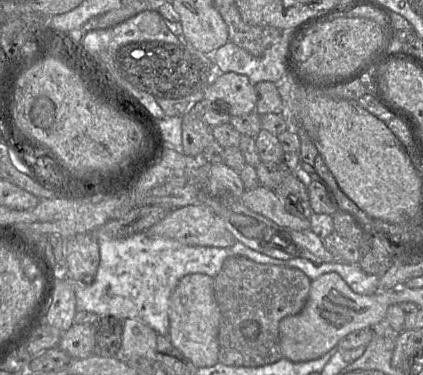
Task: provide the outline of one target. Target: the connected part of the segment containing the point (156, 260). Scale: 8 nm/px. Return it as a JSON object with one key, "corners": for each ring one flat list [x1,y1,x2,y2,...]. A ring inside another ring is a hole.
{"corners":[[146,232,123,239,98,239,100,261,92,281,72,281,76,312,88,311,99,317,119,320,135,318,143,321,159,335,169,334,169,298,184,276,202,273,214,278,224,261,231,256,243,256,259,264,287,266,301,270,311,281,323,274,335,272,350,289,360,295,378,292,378,276,365,273,358,264,331,262,315,264,302,257,282,260,252,250,240,242,230,247,188,246,176,240,150,237]]}

